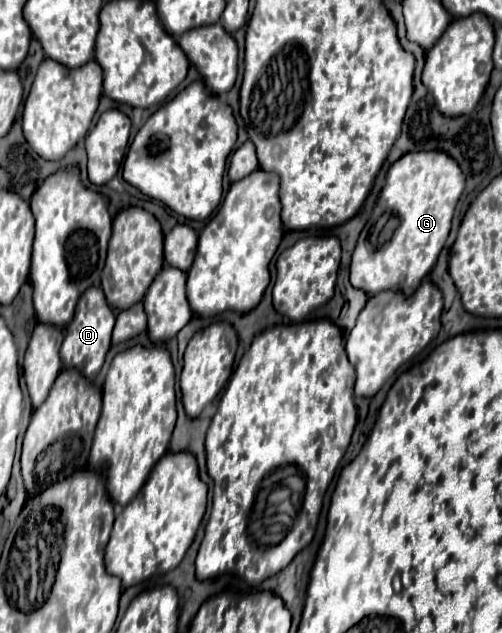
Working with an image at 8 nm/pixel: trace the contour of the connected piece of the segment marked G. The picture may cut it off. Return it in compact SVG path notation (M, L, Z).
M437 150L403 154L387 172L373 214L357 240L351 260L351 284L367 294L385 288L413 292L437 262L463 188L465 176L449 154Z

